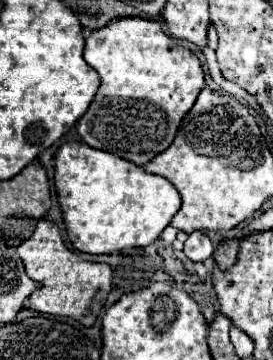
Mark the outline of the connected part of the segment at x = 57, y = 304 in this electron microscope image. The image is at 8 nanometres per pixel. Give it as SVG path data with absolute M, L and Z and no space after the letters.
M40 219L30 239L18 245L18 255L24 263L26 275L38 281L42 287L32 291L28 297L28 307L34 311L54 317L76 319L84 327L92 327L96 317L100 315L106 297L112 289L112 269L106 263L90 263L82 261L76 253L72 253L62 237L60 229L50 219Z

